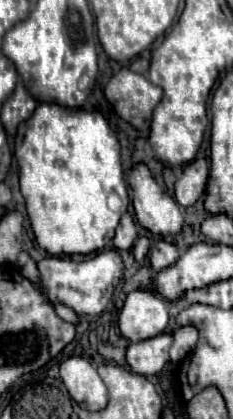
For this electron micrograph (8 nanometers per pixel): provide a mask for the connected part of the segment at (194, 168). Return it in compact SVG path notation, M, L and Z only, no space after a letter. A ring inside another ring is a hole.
M197 157L185 165L181 179L175 183L175 199L183 207L191 207L203 195L209 177L209 165L205 157Z

